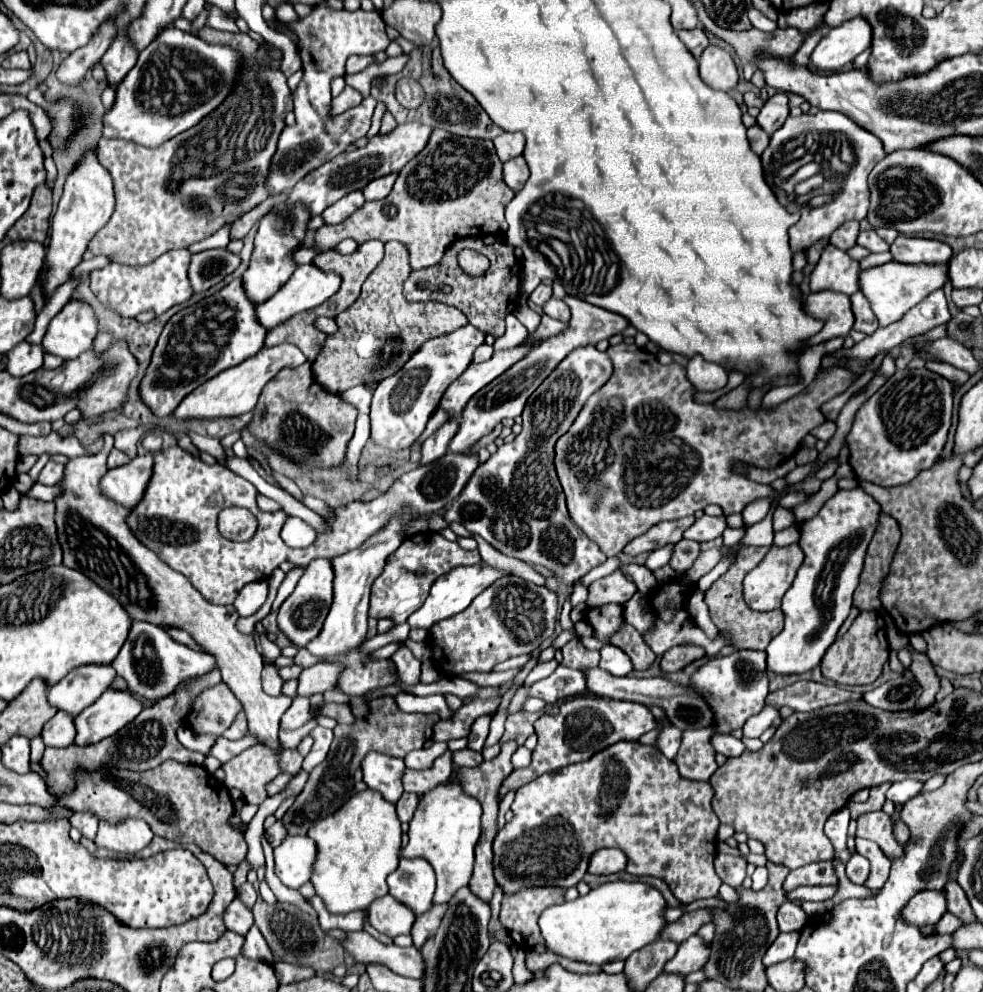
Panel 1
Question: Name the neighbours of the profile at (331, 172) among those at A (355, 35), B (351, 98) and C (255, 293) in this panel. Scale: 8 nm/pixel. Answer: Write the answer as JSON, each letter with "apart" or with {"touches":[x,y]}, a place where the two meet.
{"A":{"touches":[320,166]},"B":"apart","C":{"touches":[302,202]}}

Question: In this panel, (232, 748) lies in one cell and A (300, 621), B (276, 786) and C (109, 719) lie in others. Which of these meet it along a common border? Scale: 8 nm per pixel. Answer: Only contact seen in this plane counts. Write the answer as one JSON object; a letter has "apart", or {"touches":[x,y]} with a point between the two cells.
{"A":"apart","B":"apart","C":"apart"}

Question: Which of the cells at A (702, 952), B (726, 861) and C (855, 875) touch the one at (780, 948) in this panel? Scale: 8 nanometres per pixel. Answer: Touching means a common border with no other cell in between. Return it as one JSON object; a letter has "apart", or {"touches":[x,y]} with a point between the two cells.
{"A":"apart","B":"apart","C":"apart"}

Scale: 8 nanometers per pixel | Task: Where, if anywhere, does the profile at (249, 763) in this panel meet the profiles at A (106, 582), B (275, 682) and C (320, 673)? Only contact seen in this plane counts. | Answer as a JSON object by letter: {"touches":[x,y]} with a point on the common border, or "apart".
{"A":{"touches":[270,746]},"B":"apart","C":"apart"}

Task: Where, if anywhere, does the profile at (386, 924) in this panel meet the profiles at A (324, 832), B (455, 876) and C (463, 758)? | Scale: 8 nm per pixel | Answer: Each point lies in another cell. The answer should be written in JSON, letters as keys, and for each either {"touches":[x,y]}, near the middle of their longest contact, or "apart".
{"A":{"touches":[376,899]},"B":"apart","C":"apart"}

